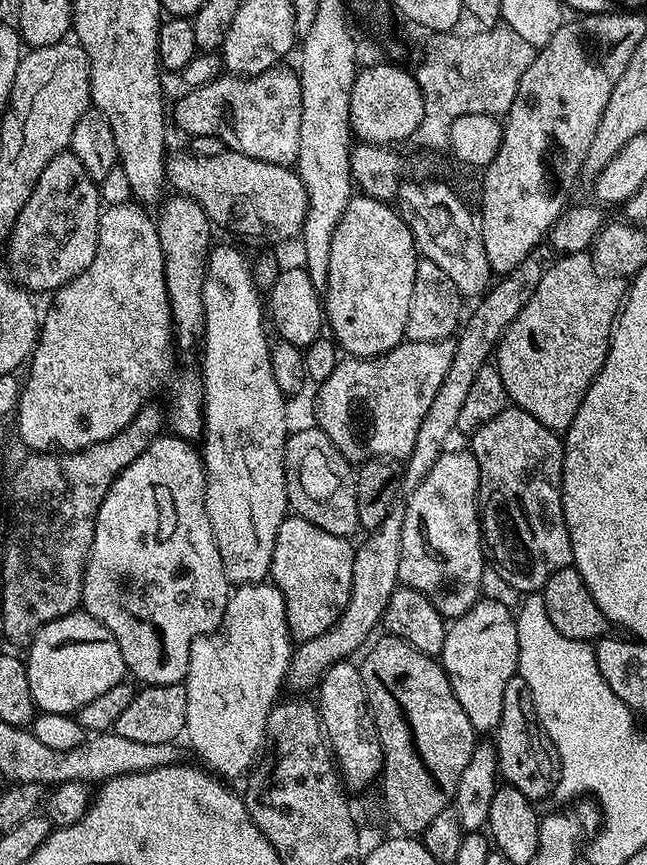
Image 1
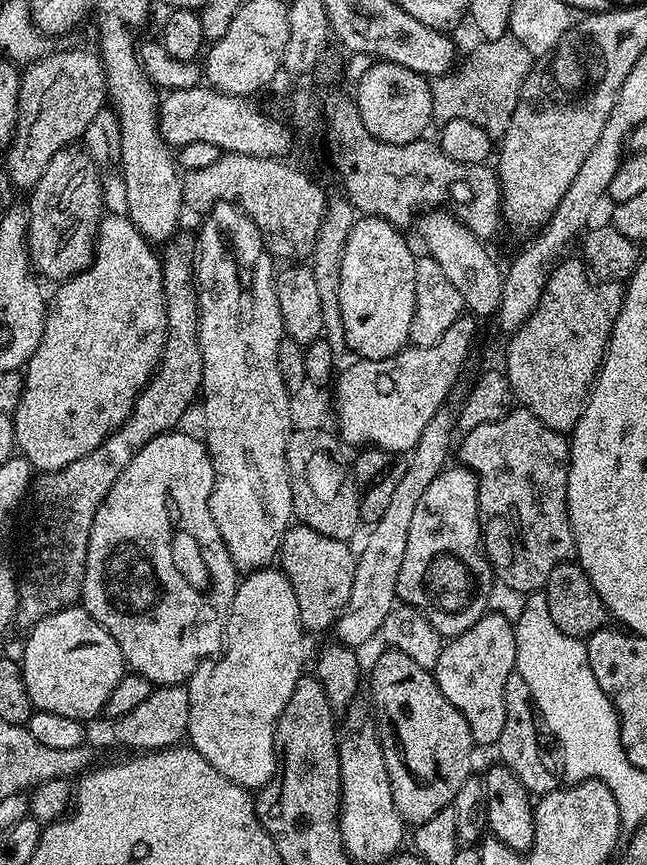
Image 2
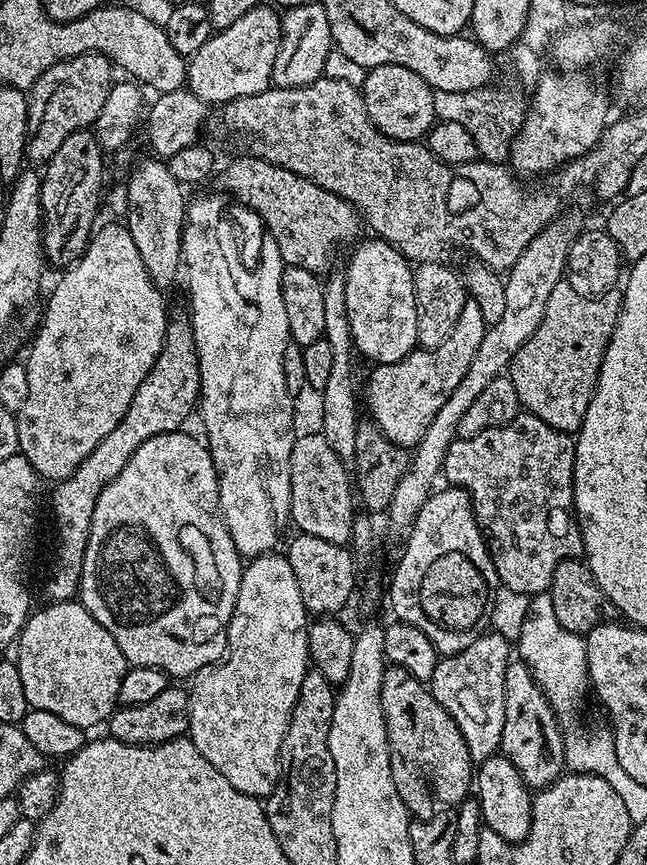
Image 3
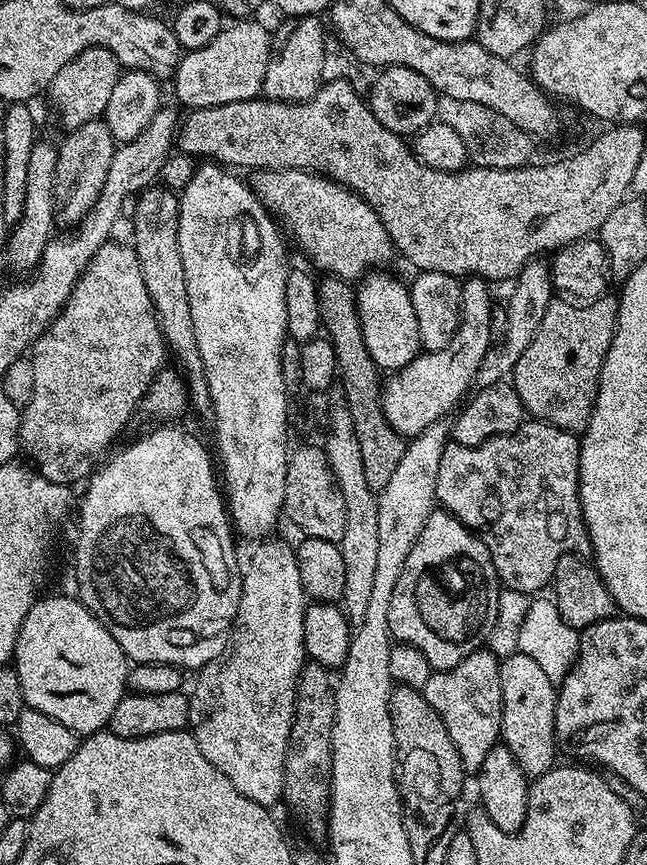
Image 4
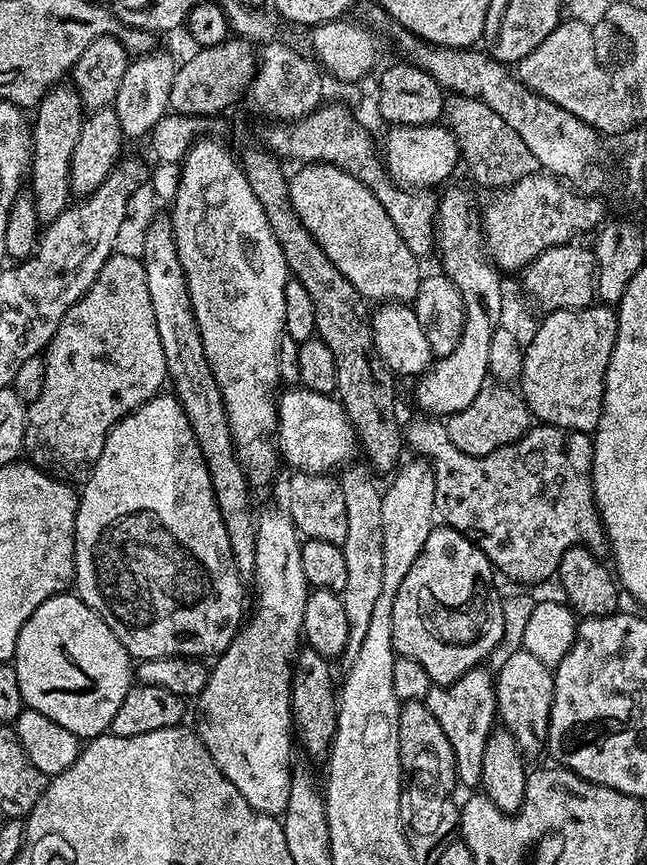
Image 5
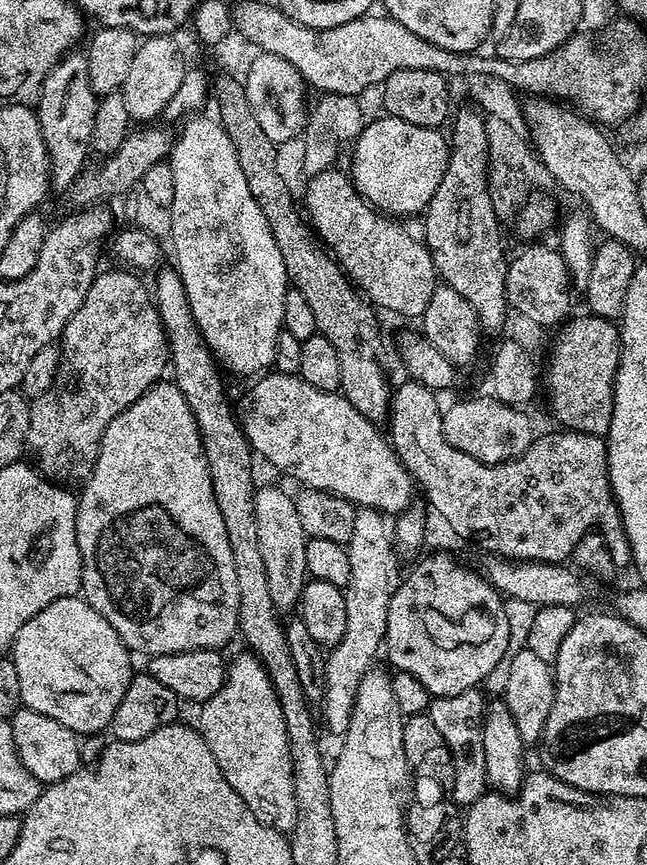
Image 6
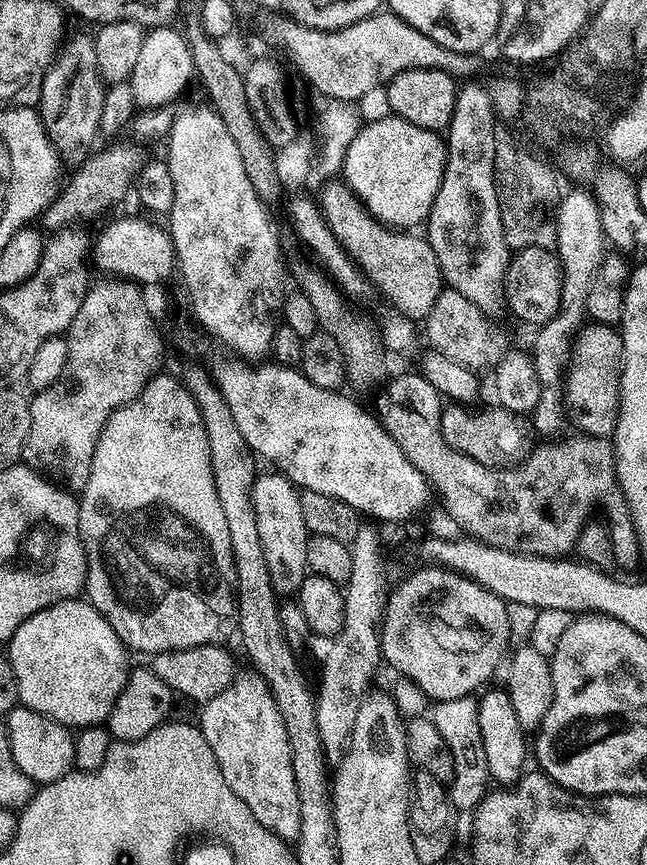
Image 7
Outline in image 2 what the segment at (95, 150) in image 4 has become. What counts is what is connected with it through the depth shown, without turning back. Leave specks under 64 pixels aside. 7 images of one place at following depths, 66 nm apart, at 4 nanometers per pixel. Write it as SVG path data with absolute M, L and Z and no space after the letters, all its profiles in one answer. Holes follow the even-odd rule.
M79 143L68 144L54 158L50 158L50 166L42 170L42 178L30 190L32 196L26 200L28 209L28 259L32 267L45 281L63 282L86 271L92 265L92 257L96 255L96 235L100 229L103 204L101 169L90 158L90 154Z

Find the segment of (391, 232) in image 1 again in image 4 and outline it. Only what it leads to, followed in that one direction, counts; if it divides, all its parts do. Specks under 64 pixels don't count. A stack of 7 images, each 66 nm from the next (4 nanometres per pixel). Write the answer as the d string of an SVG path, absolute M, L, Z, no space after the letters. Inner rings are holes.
M373 270L359 281L356 288L356 313L362 326L362 338L366 338L366 350L381 370L404 368L421 355L418 318L414 318L414 302L407 283L387 276L387 271Z

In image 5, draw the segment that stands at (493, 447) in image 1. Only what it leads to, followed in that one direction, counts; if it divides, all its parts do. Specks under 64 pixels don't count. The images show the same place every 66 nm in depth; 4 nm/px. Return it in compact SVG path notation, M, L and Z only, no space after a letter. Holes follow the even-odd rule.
M420 418L406 428L406 444L409 449L416 451L415 455L420 458L427 458L434 472L434 502L436 503L436 515L447 527L458 530L467 540L472 540L486 554L486 558L492 563L493 569L501 577L513 580L516 586L528 586L524 584L540 584L557 575L562 562L562 554L571 548L589 548L595 556L603 557L609 551L608 538L604 535L604 523L600 521L600 512L596 508L596 499L592 493L592 436L586 432L571 432L565 428L559 428L553 424L537 423L529 428L522 438L518 438L512 444L502 446L485 456L471 456L462 454L454 442L448 440L448 433L445 425L436 418Z

